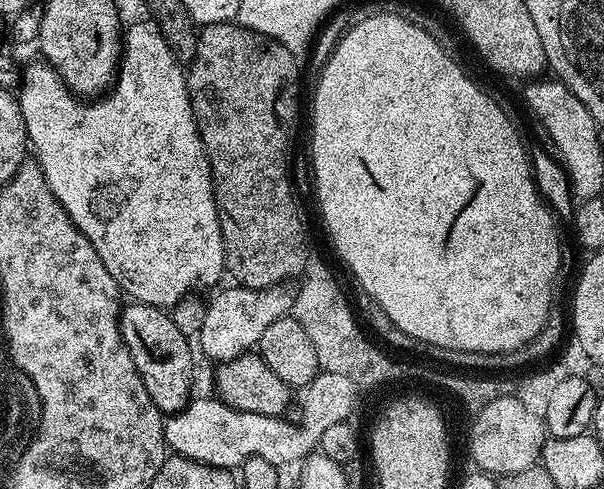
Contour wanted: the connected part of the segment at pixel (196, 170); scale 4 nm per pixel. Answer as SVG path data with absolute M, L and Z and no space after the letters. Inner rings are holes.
M143 18L137 24L127 25L122 36L122 59L116 73L115 81L107 94L99 98L84 99L73 94L64 79L59 76L55 68L47 62L32 64L25 67L22 72L22 79L18 89L18 99L22 118L26 118L26 130L28 131L28 142L31 151L34 153L35 163L40 165L44 171L46 182L58 198L58 202L70 214L74 226L82 230L82 234L98 250L98 258L102 258L102 266L110 270L110 274L120 283L121 289L128 292L133 301L149 304L155 308L170 310L180 301L189 299L199 288L215 289L223 276L226 276L226 265L224 263L224 239L220 229L220 219L216 209L216 192L212 189L212 167L208 161L208 155L204 149L204 143L200 137L200 131L194 118L194 110L188 93L188 78L185 69L179 60L170 50L166 38L153 24L151 19Z

